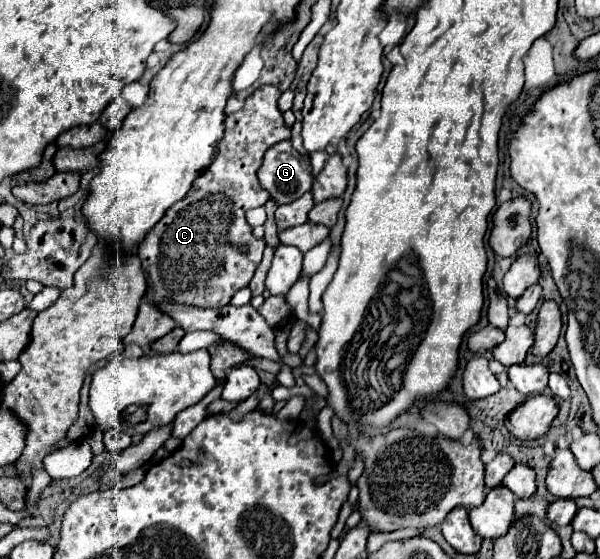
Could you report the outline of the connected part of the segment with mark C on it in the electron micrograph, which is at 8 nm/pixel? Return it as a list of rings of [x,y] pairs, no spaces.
[[[263,85],[255,93],[245,99],[243,109],[227,115],[225,119],[225,137],[219,143],[217,155],[213,163],[195,179],[195,185],[187,193],[187,197],[175,203],[163,219],[147,233],[145,241],[139,245],[139,259],[143,265],[143,273],[147,275],[151,289],[147,299],[151,305],[179,303],[189,307],[223,307],[229,303],[231,295],[249,285],[257,265],[261,263],[265,239],[255,239],[251,235],[251,225],[245,219],[245,213],[253,207],[261,207],[269,201],[269,193],[257,181],[257,169],[263,163],[263,157],[269,147],[283,139],[291,139],[291,127],[285,125],[283,113],[277,107],[277,99],[281,91],[275,85]]]

